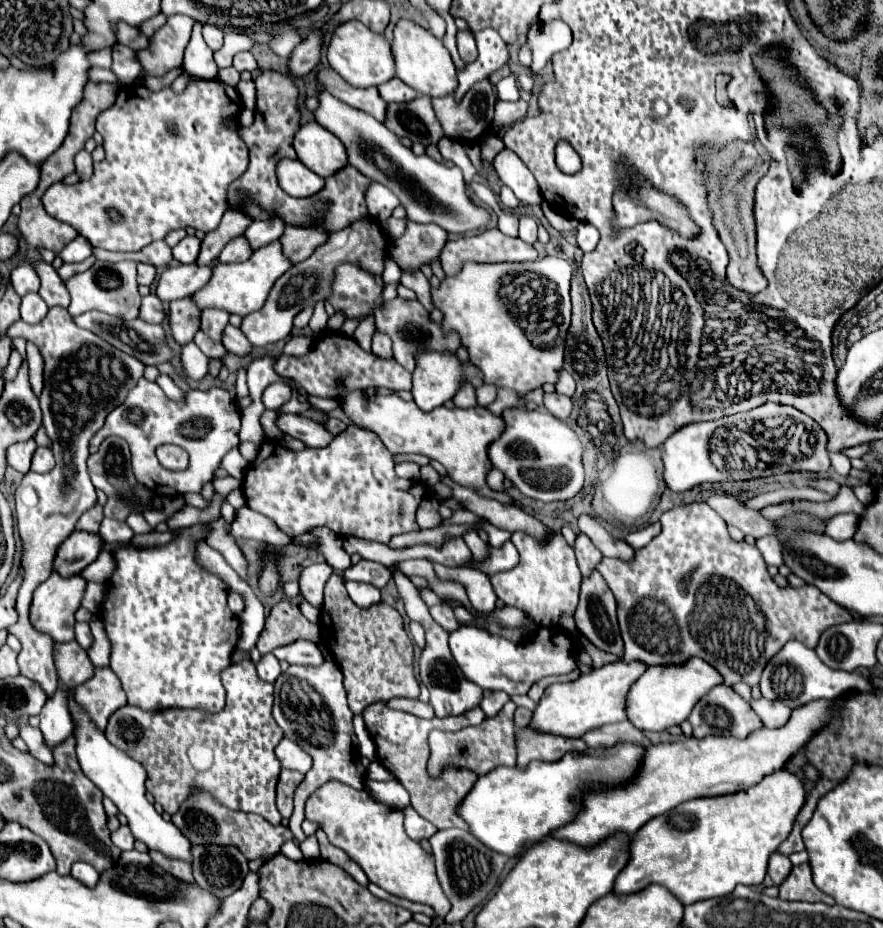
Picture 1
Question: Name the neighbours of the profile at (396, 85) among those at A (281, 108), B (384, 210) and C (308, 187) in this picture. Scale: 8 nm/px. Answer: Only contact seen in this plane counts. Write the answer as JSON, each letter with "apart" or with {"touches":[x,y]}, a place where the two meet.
{"A":"apart","B":"apart","C":"apart"}

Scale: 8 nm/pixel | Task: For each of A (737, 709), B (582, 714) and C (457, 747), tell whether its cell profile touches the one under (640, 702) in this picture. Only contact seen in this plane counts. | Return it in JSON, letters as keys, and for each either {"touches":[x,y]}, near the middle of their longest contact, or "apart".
{"A":{"touches":[702,698]},"B":{"touches":[630,689]},"C":"apart"}

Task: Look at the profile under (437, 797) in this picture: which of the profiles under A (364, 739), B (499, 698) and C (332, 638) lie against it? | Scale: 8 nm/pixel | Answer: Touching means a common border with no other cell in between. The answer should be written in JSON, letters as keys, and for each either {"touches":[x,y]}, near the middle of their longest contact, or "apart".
{"A":{"touches":[370,735]},"B":{"touches":[482,711]},"C":{"touches":[373,703]}}

